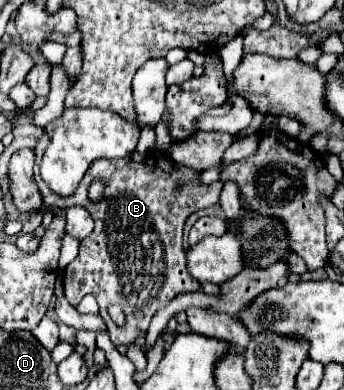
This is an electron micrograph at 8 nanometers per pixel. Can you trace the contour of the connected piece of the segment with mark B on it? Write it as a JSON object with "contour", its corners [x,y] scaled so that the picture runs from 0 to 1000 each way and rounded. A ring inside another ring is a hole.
{"contour":[[[119,349],[110,374],[99,382],[105,410],[96,441],[105,472],[119,492],[119,503],[125,503],[125,538],[169,544],[172,536],[195,536],[201,528],[235,523],[265,549],[265,559],[276,564],[270,595],[247,615],[235,615],[230,656],[183,697],[189,764],[195,764],[195,774],[206,785],[224,790],[224,779],[235,774],[241,759],[270,754],[282,764],[282,779],[288,779],[288,805],[299,810],[299,821],[305,821],[305,831],[317,841],[323,877],[334,887],[346,887],[346,882],[375,887],[375,882],[387,882],[398,872],[398,862],[422,856],[422,846],[427,846],[427,836],[433,836],[451,795],[485,785],[485,774],[497,774],[497,764],[509,764],[515,754],[584,744],[584,728],[567,723],[567,713],[555,713],[555,703],[544,703],[544,662],[538,662],[538,636],[532,636],[532,569],[544,564],[544,554],[555,544],[573,544],[584,533],[625,528],[637,518],[637,497],[642,497],[648,472],[631,462],[631,467],[619,467],[608,477],[590,477],[573,462],[578,456],[578,441],[573,436],[515,426],[497,410],[491,410],[491,426],[480,426],[480,431],[398,421],[381,405],[352,405],[352,410],[276,410],[265,421],[265,431],[253,436],[247,456],[235,462],[224,492],[206,508],[166,508],[166,503],[148,503],[142,497],[148,487],[142,487],[137,472],[116,454],[113,426],[137,369],[142,369],[137,349]],[[265,462],[299,462],[311,472],[305,508],[288,523],[265,523],[253,513],[253,482],[259,482]],[[515,467],[532,467],[532,477],[515,482]],[[416,677],[422,677],[422,800],[404,800],[404,708],[416,708]],[[323,774],[352,779],[358,795],[363,795],[369,831],[358,841],[334,836],[328,821],[311,805],[311,779],[323,779]]]}

